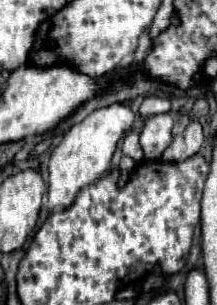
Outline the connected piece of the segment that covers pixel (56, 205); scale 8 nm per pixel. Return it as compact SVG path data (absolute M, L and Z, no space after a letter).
M110 105L104 109L94 111L92 115L88 115L82 123L74 125L62 139L62 143L52 151L50 155L50 163L48 163L48 201L46 207L52 213L64 211L68 209L78 191L90 183L94 183L100 175L104 175L110 167L112 155L116 151L116 143L120 141L120 137L132 127L134 123L134 113L128 105Z

